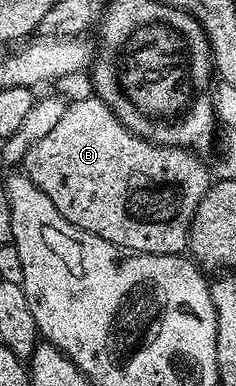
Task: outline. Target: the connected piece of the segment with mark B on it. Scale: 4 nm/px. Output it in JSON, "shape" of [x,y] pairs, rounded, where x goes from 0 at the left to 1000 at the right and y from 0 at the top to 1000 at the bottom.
{"shape":[[[381,254],[288,275],[220,339],[123,386],[93,440],[242,531],[258,562],[309,583],[581,661],[775,661],[797,648],[792,606],[818,552],[903,472],[886,433],[826,404],[839,399],[822,389],[695,381],[572,347],[432,256]]]}

